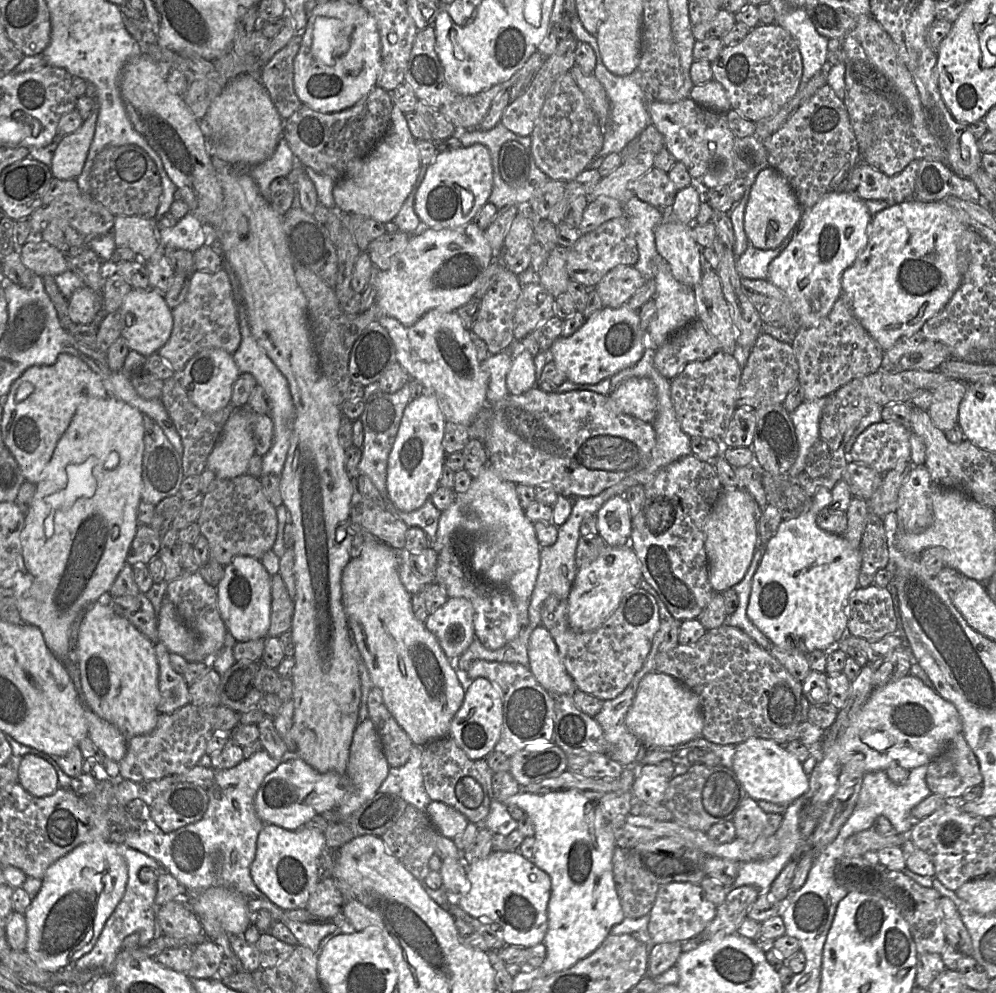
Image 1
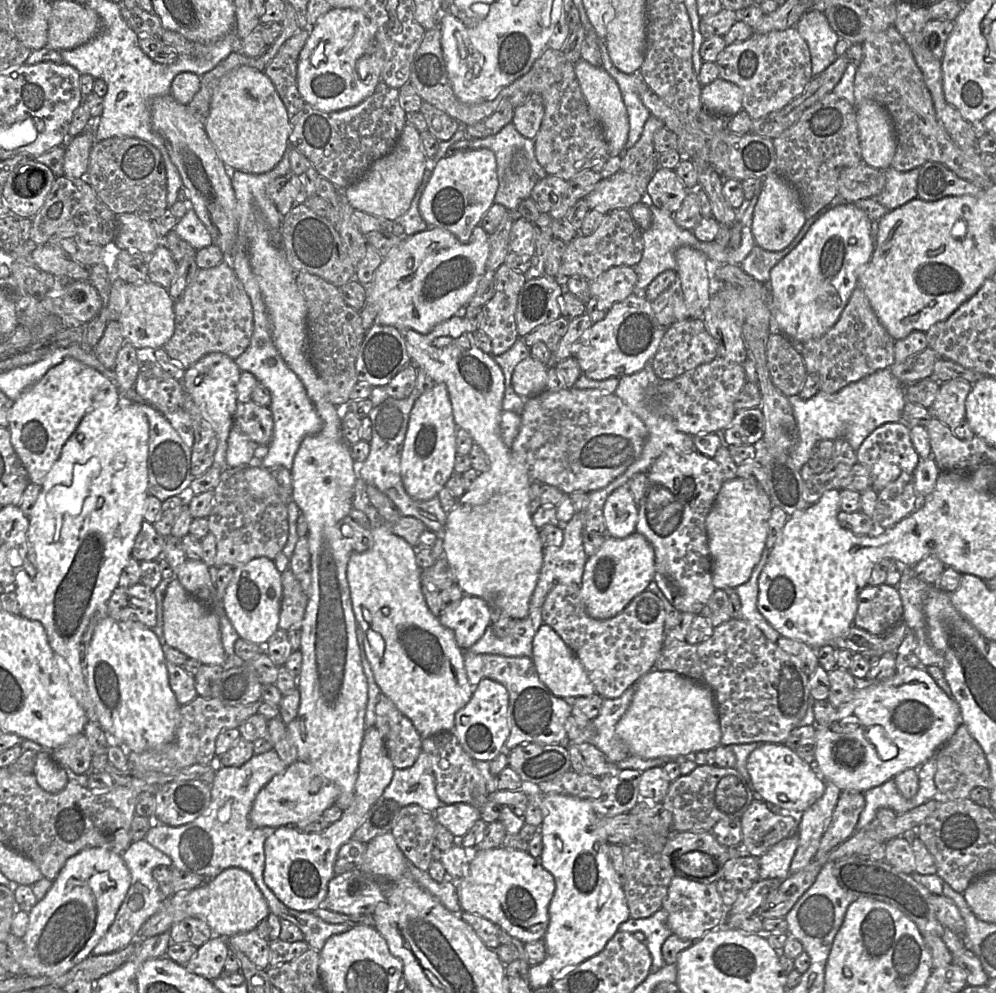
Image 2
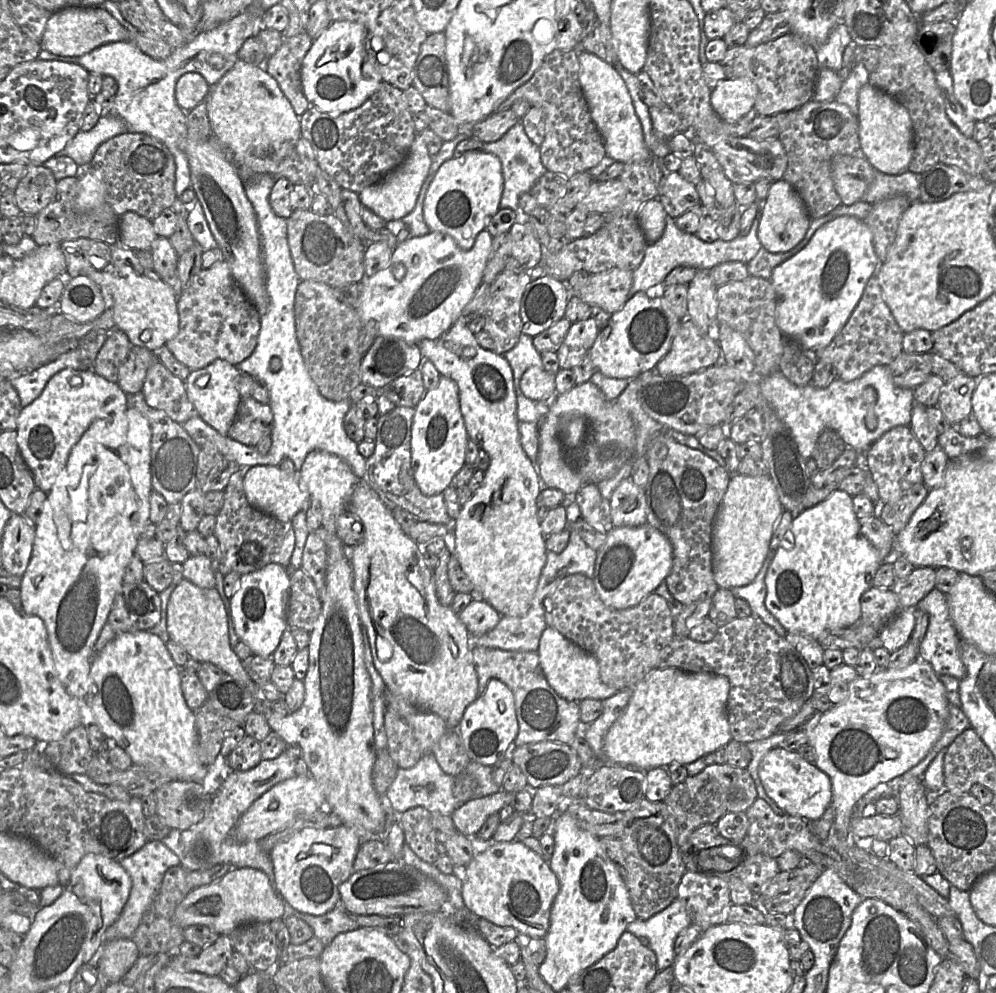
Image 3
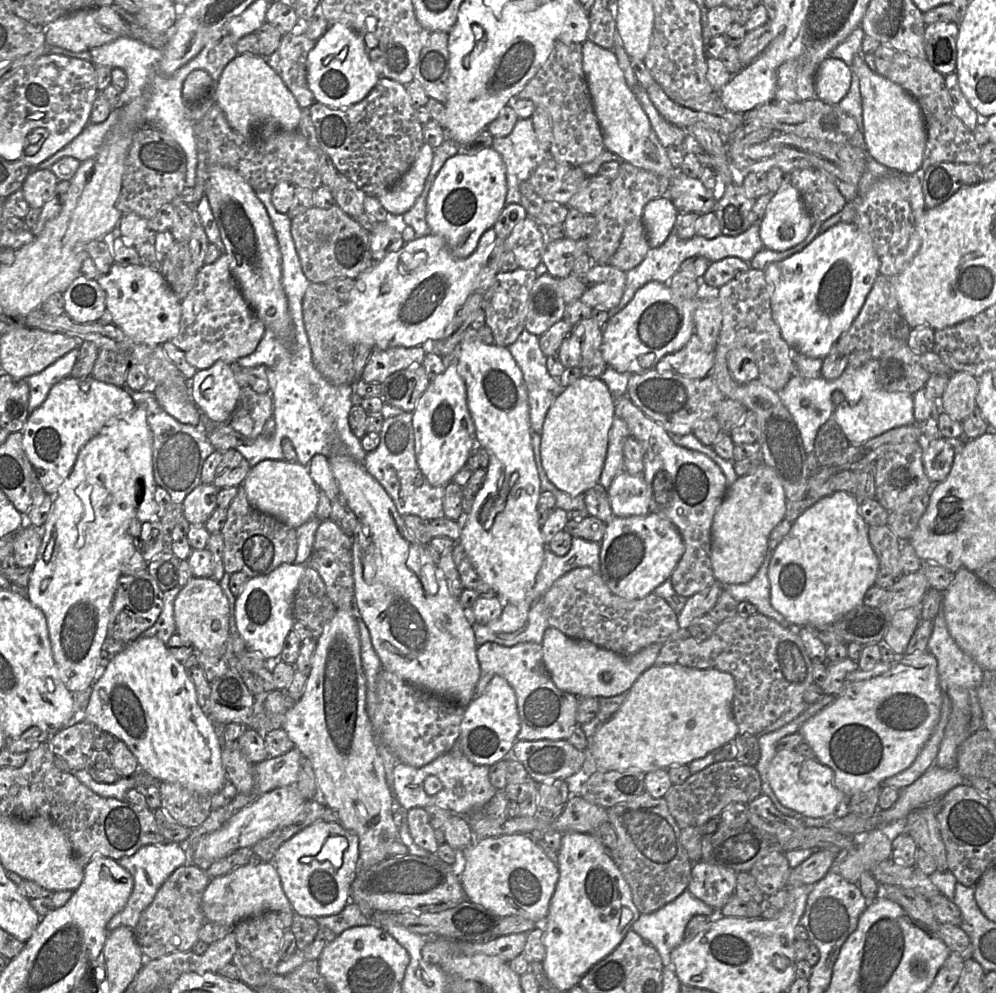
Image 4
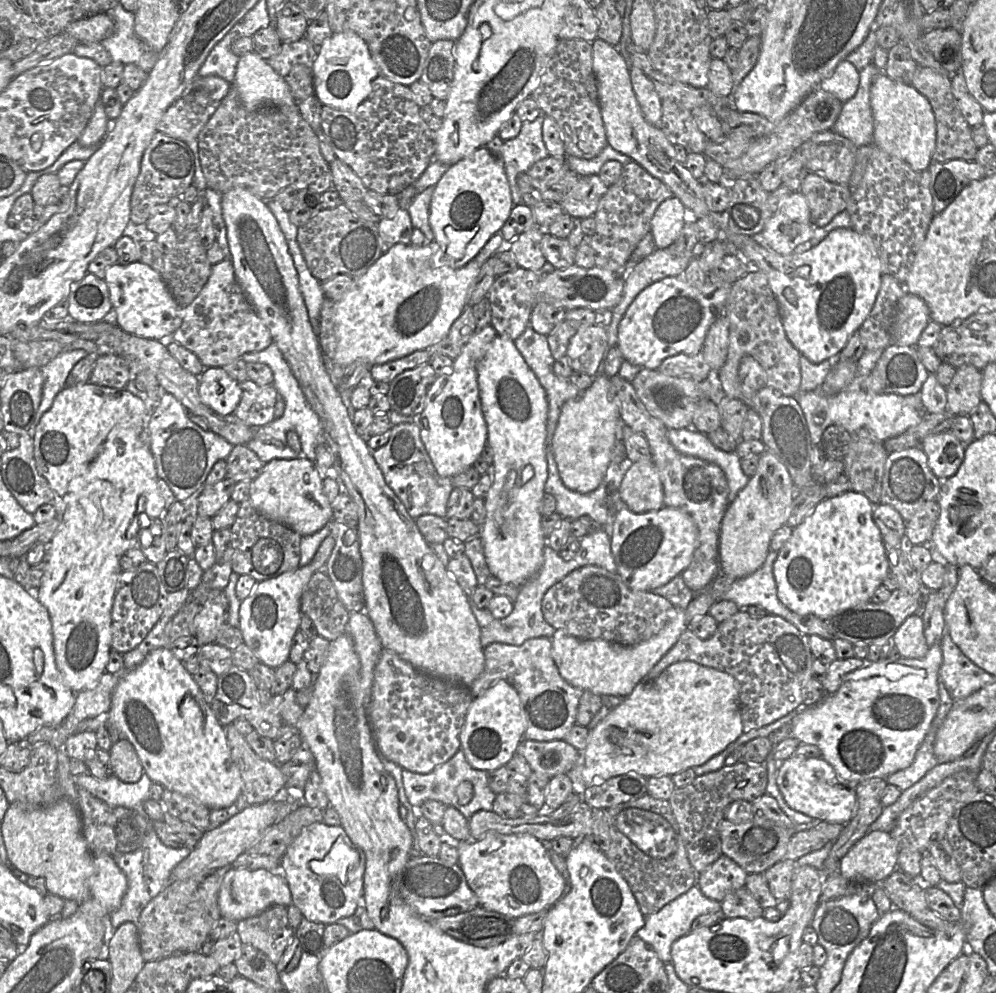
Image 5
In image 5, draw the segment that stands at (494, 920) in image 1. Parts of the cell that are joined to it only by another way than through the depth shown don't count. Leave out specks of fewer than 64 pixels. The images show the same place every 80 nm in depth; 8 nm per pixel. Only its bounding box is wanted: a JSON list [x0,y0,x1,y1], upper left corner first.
[441,831,565,919]

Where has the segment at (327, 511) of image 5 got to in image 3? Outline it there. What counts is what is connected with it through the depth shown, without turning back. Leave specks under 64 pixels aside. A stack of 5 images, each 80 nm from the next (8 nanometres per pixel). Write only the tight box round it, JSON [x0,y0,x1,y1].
[244,465,310,521]

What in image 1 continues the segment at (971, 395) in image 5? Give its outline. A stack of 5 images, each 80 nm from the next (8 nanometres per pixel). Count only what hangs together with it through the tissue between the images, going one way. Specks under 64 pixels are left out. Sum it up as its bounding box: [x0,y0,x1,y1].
[929,379,968,432]

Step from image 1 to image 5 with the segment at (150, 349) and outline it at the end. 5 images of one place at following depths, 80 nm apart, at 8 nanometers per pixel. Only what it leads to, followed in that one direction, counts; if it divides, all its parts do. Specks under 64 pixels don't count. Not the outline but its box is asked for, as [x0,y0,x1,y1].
[103,263,182,340]

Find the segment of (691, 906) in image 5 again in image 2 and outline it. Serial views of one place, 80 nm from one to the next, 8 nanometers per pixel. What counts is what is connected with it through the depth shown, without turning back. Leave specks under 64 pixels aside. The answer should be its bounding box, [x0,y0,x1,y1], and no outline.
[619,909,672,972]

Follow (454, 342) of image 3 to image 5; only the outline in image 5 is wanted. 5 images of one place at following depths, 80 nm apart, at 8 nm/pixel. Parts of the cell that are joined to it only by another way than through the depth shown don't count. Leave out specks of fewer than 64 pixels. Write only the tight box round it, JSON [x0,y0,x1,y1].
[477,336,548,586]

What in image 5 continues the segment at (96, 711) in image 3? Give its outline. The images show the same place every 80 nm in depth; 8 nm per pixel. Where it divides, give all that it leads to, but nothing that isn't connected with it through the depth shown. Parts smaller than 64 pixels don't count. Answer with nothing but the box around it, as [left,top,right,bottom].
[107,647,243,810]

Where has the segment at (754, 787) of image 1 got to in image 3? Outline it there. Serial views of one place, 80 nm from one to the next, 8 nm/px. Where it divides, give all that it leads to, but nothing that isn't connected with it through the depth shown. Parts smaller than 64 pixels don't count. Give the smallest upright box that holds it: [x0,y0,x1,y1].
[758,745,832,820]

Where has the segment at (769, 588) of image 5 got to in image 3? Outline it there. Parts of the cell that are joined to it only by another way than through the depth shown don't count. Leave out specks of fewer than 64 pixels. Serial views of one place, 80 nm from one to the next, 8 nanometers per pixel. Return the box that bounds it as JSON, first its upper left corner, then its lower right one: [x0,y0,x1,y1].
[730,550,789,637]

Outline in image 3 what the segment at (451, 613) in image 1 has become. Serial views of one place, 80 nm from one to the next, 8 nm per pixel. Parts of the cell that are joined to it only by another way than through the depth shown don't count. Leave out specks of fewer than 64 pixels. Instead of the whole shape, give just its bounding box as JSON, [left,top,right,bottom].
[458,591,501,636]

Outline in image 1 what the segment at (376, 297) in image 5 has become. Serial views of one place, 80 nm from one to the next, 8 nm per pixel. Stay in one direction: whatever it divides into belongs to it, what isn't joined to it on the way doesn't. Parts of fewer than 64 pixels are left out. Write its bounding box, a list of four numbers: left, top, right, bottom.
[376,223,493,326]

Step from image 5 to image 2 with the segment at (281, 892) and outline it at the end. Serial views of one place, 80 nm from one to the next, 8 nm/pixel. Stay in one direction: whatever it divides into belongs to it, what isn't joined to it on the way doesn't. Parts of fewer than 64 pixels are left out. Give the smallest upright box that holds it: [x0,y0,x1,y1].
[130,868,269,945]

